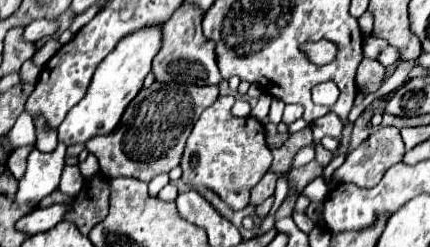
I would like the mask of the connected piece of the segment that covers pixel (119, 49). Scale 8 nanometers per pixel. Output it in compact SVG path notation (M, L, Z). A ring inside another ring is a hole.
M162 25L144 27L144 31L134 31L132 35L126 35L114 47L114 51L96 67L84 99L68 111L66 119L58 127L60 141L64 141L66 145L74 145L74 143L86 143L94 135L112 133L112 129L118 125L124 109L136 97L136 93L142 89L142 83L144 83L146 75L150 73L152 59L160 51L160 35L162 35Z

